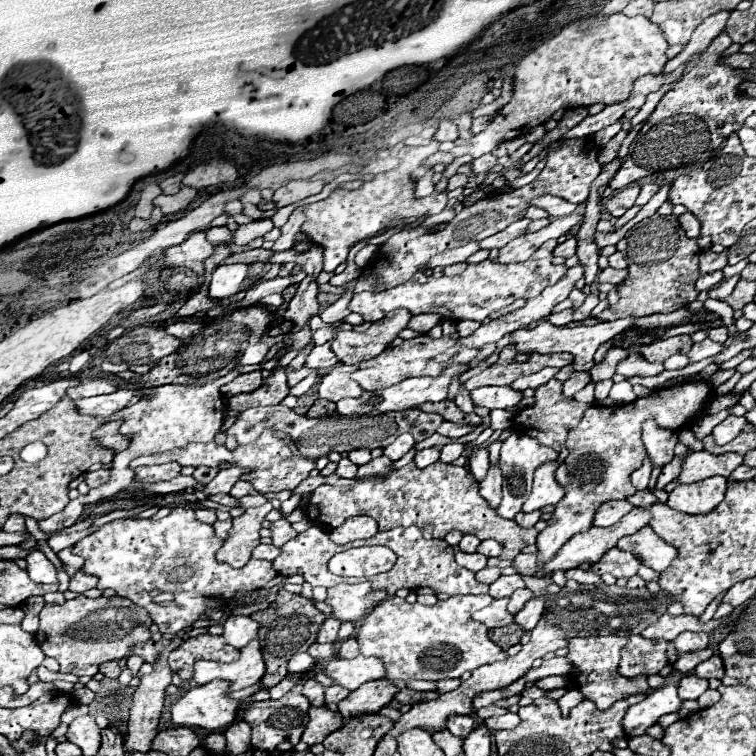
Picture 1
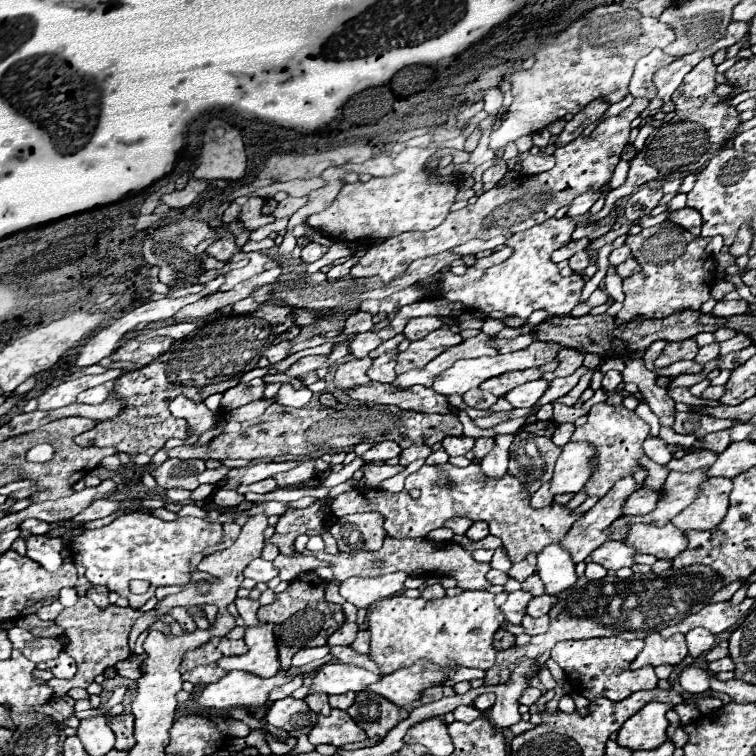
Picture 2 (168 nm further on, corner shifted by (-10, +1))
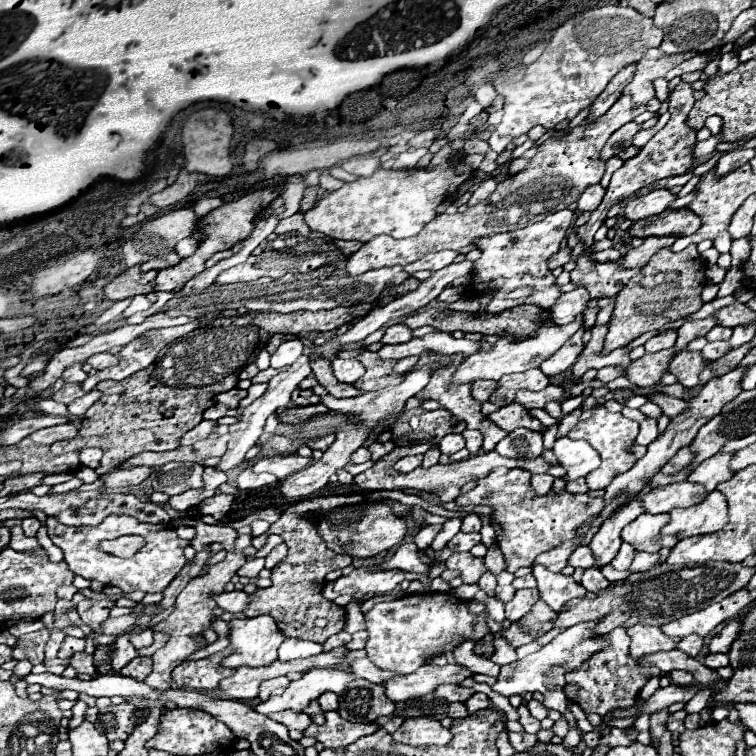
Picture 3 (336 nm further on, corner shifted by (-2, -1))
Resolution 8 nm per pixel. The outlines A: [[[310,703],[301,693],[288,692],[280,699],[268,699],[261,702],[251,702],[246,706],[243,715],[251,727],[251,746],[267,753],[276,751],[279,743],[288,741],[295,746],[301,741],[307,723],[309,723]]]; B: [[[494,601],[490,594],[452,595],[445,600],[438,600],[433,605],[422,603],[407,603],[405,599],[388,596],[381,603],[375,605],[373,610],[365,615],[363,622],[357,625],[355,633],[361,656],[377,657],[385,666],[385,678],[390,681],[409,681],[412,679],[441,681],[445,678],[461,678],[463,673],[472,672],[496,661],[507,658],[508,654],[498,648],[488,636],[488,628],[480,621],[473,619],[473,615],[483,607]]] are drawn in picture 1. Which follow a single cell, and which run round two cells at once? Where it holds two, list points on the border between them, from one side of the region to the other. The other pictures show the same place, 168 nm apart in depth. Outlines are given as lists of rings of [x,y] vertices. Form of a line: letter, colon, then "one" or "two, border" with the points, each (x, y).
A: one
B: one

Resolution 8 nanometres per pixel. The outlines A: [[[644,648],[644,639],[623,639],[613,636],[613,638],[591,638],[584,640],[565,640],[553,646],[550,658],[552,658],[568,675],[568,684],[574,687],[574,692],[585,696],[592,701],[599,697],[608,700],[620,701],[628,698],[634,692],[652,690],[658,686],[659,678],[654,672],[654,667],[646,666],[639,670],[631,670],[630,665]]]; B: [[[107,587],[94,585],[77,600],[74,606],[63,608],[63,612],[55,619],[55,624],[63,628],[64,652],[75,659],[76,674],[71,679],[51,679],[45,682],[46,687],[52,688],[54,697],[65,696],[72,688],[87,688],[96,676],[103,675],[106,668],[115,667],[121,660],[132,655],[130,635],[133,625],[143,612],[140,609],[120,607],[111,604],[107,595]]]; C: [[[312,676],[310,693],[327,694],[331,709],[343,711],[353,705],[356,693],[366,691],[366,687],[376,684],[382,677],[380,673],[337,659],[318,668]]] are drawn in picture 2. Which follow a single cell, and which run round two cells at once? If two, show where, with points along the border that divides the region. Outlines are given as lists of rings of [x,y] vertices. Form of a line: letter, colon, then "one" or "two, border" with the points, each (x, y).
A: one
B: two, border (86, 594), (100, 608), (111, 604)
C: two, border (355, 693), (353, 691), (346, 691), (344, 693), (328, 695)

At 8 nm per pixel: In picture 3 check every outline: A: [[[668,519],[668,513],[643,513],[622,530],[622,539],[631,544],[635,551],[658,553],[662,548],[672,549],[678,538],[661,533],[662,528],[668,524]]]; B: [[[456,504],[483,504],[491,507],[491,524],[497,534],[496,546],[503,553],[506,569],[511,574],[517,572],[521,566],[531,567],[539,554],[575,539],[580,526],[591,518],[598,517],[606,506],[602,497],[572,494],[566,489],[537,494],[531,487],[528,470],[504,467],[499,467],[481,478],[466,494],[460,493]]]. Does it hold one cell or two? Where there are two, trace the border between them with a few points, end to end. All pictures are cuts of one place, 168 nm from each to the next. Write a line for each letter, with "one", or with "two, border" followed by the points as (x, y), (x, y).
A: one
B: one

